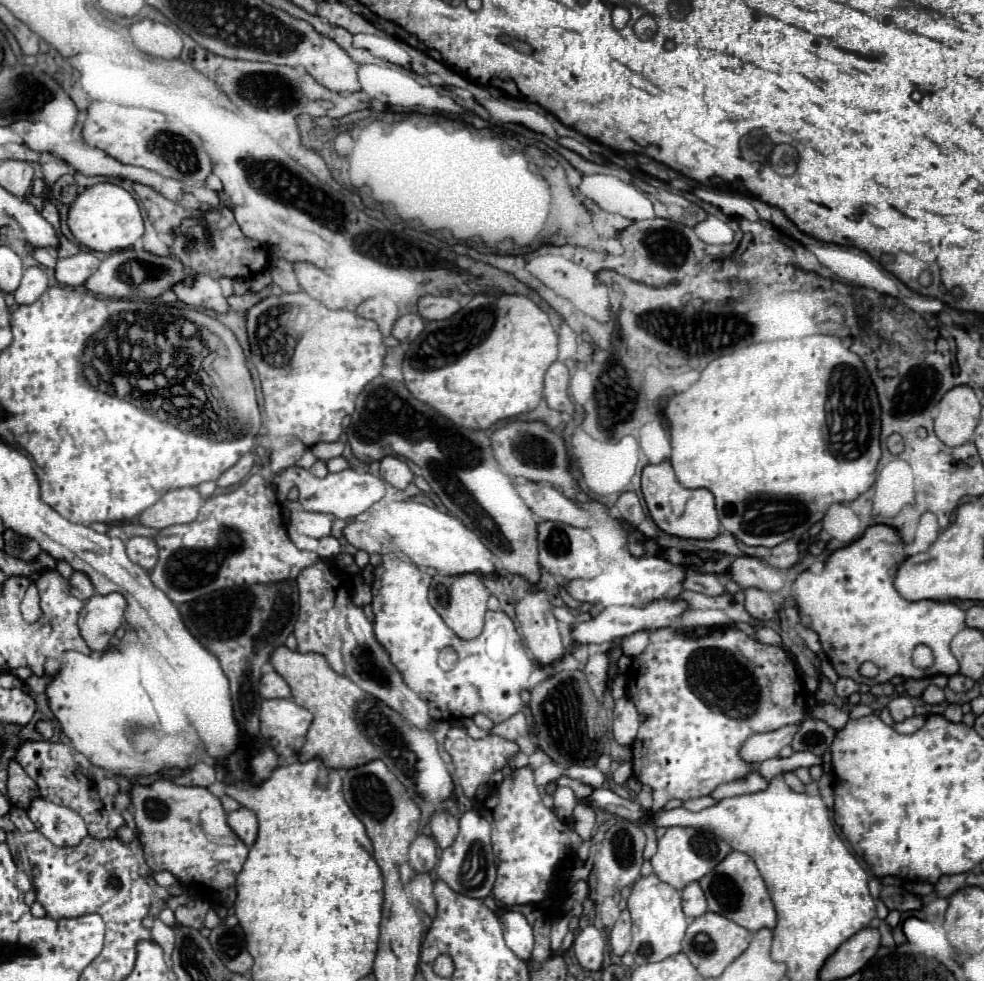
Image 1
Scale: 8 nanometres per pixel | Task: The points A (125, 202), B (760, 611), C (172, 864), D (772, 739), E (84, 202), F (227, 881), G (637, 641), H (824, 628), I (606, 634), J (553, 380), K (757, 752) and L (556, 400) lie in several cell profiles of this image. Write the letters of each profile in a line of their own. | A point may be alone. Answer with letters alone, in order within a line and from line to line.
A E
B
C F
D K
G
H
I
J L

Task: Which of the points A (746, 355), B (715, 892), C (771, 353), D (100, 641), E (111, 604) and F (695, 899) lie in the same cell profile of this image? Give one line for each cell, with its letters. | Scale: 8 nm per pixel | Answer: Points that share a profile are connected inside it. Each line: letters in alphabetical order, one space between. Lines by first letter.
A C
B
D E
F

